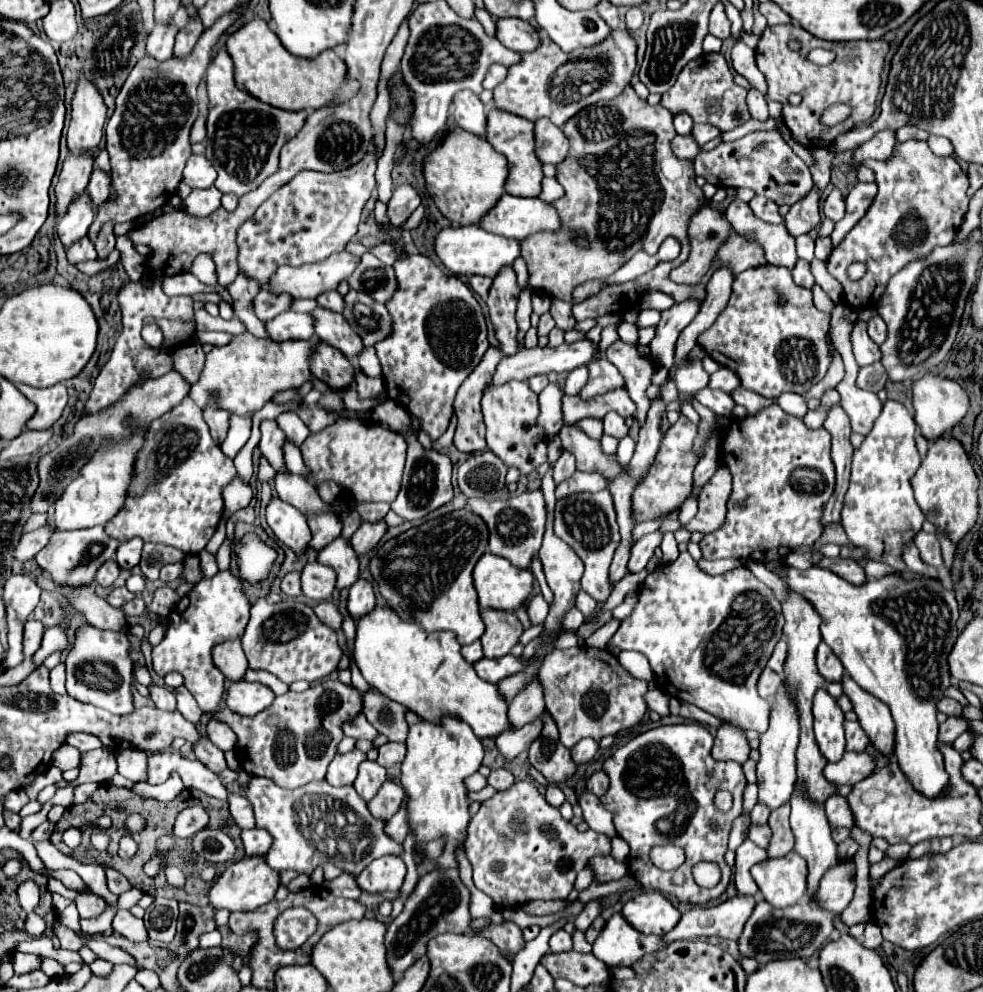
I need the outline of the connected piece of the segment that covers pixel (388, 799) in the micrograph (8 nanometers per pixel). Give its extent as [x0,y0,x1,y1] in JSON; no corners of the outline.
[368,780,404,820]

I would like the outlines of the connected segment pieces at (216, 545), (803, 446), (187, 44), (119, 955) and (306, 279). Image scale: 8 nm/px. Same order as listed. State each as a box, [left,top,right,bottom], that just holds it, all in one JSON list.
[[205,517,227,555],[692,398,834,562],[174,18,204,58],[81,936,136,966],[266,252,360,298]]

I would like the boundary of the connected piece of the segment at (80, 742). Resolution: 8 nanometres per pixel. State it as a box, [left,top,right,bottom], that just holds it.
[68,732,102,752]

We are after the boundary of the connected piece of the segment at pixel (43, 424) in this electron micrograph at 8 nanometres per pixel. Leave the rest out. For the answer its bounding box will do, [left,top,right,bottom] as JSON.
[16,384,68,430]

